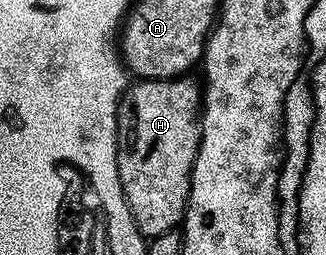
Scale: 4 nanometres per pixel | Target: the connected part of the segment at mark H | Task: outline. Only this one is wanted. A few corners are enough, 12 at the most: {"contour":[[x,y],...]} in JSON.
{"contour":[[140,79],[120,99],[119,187],[143,237],[177,228],[202,89]]}

